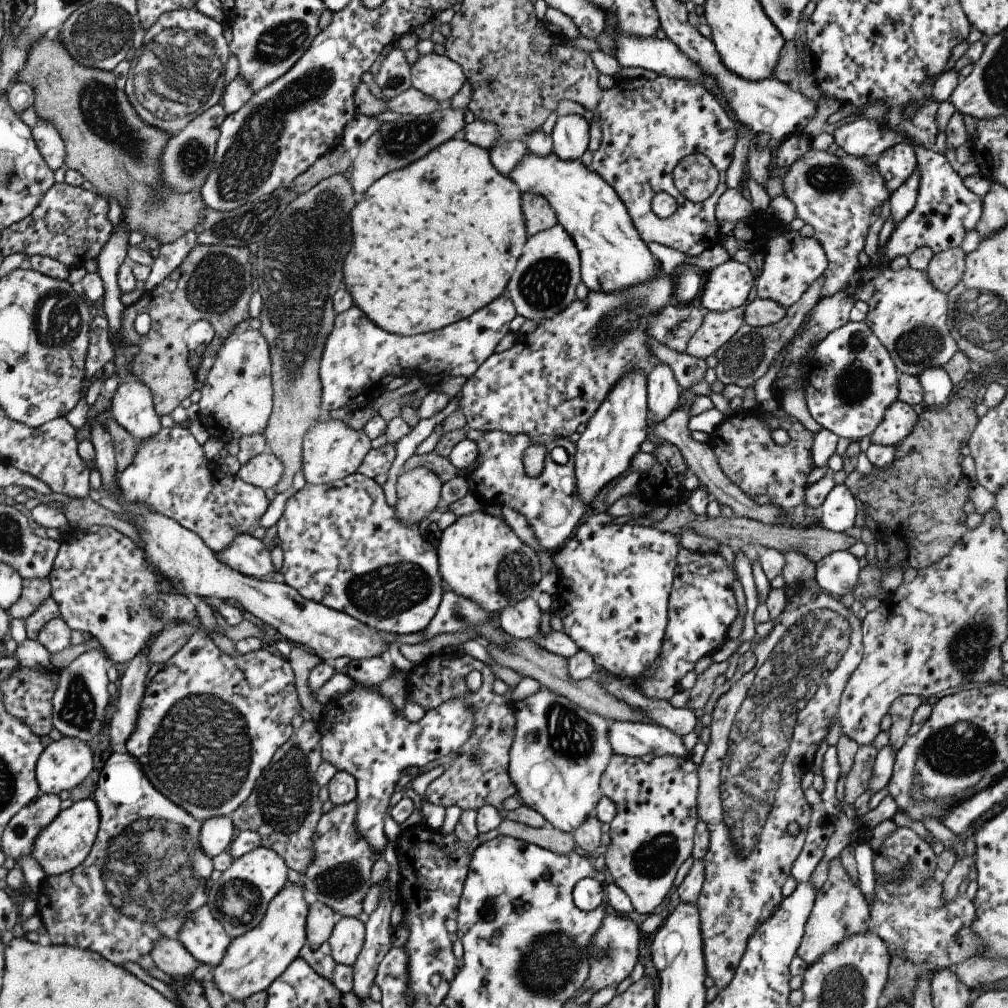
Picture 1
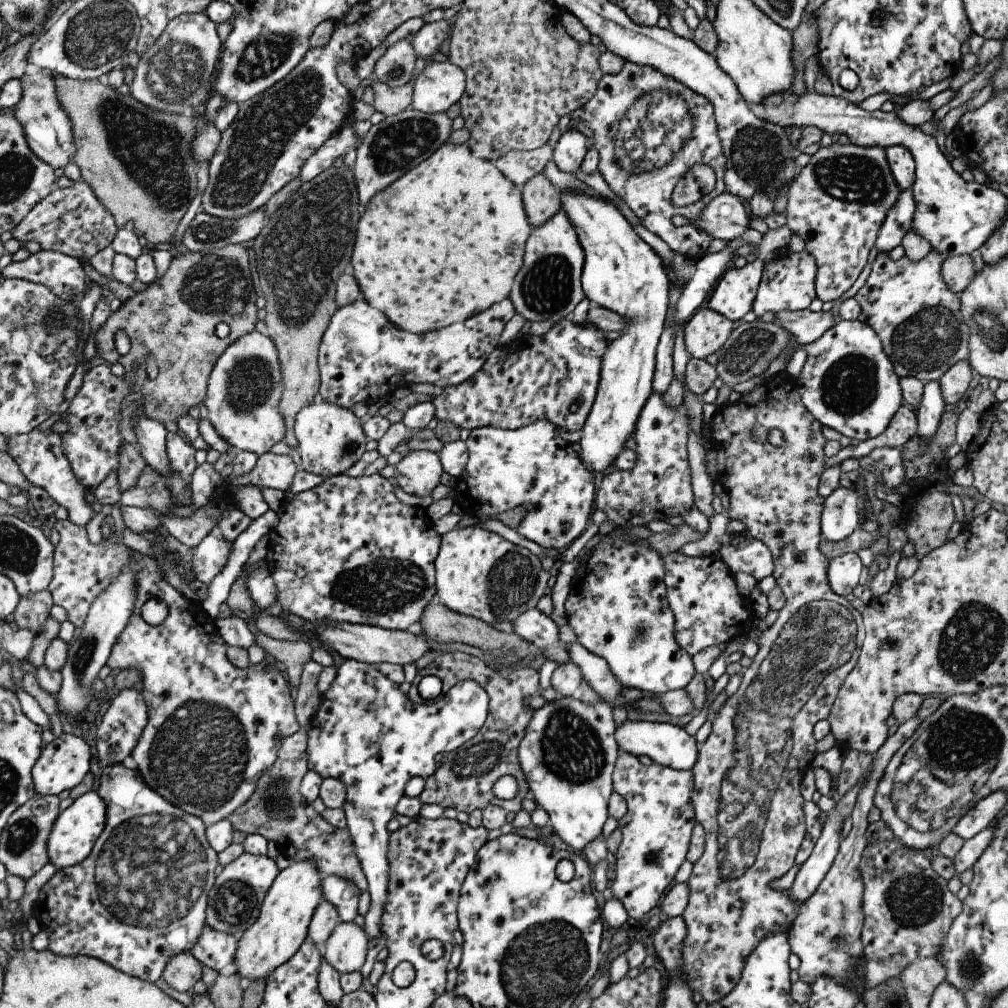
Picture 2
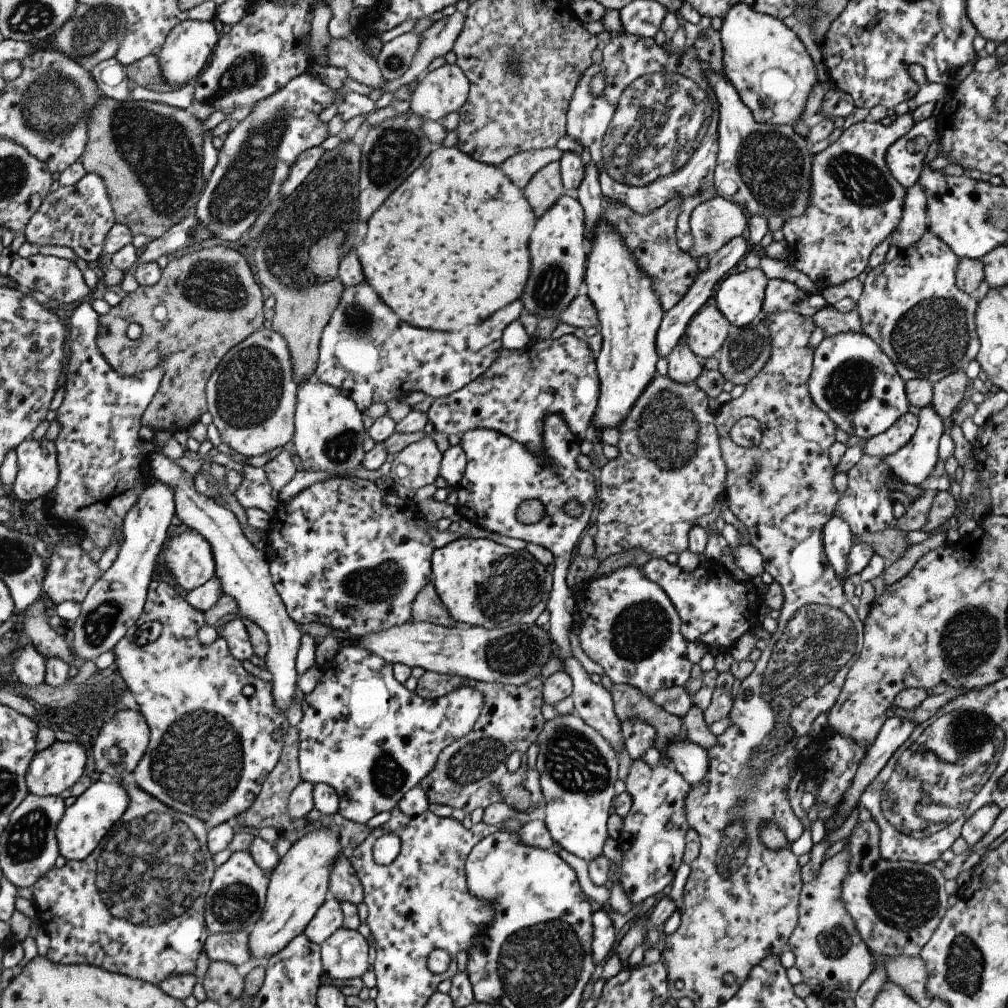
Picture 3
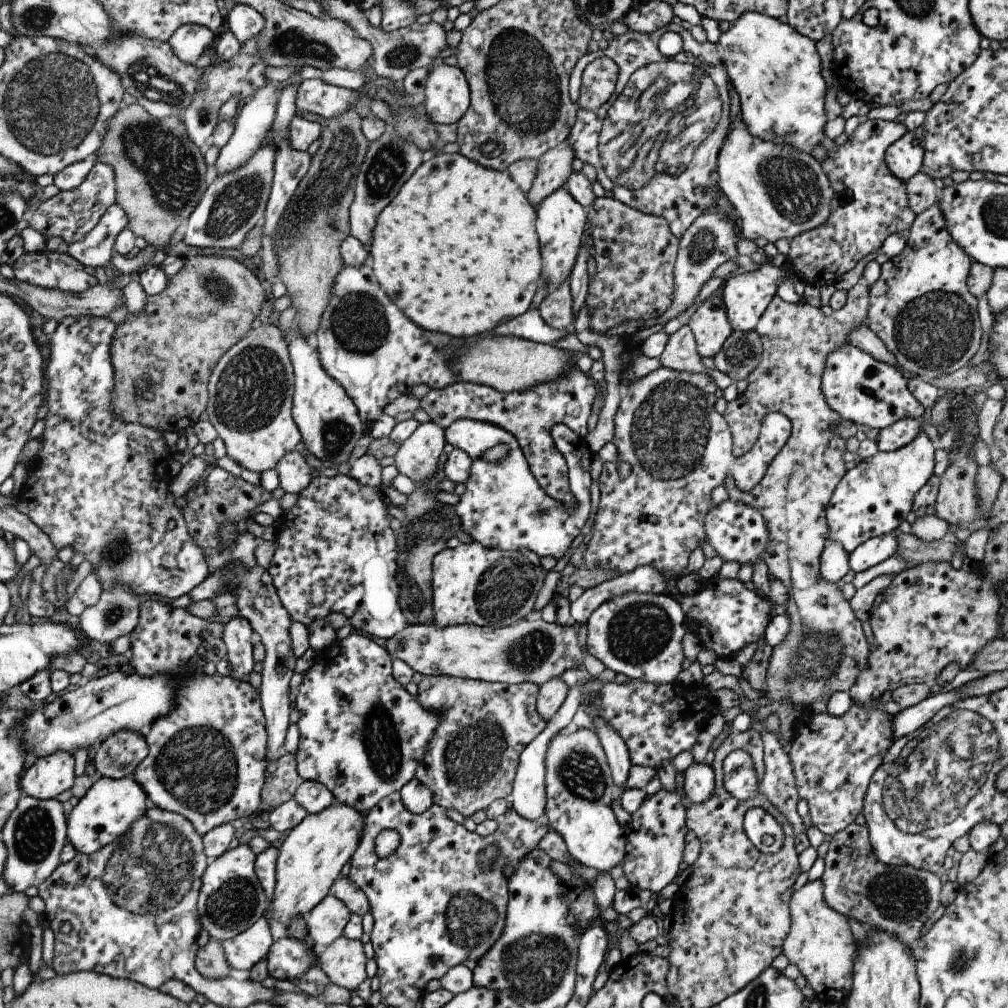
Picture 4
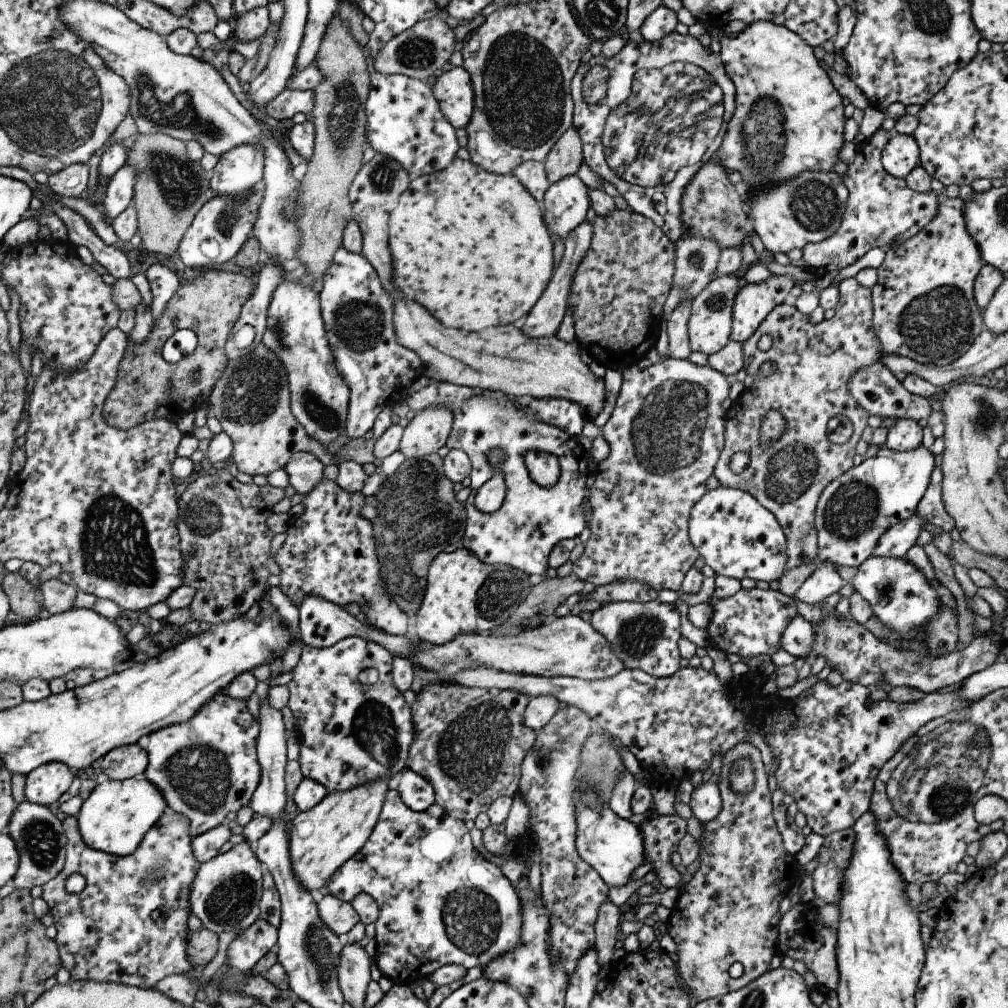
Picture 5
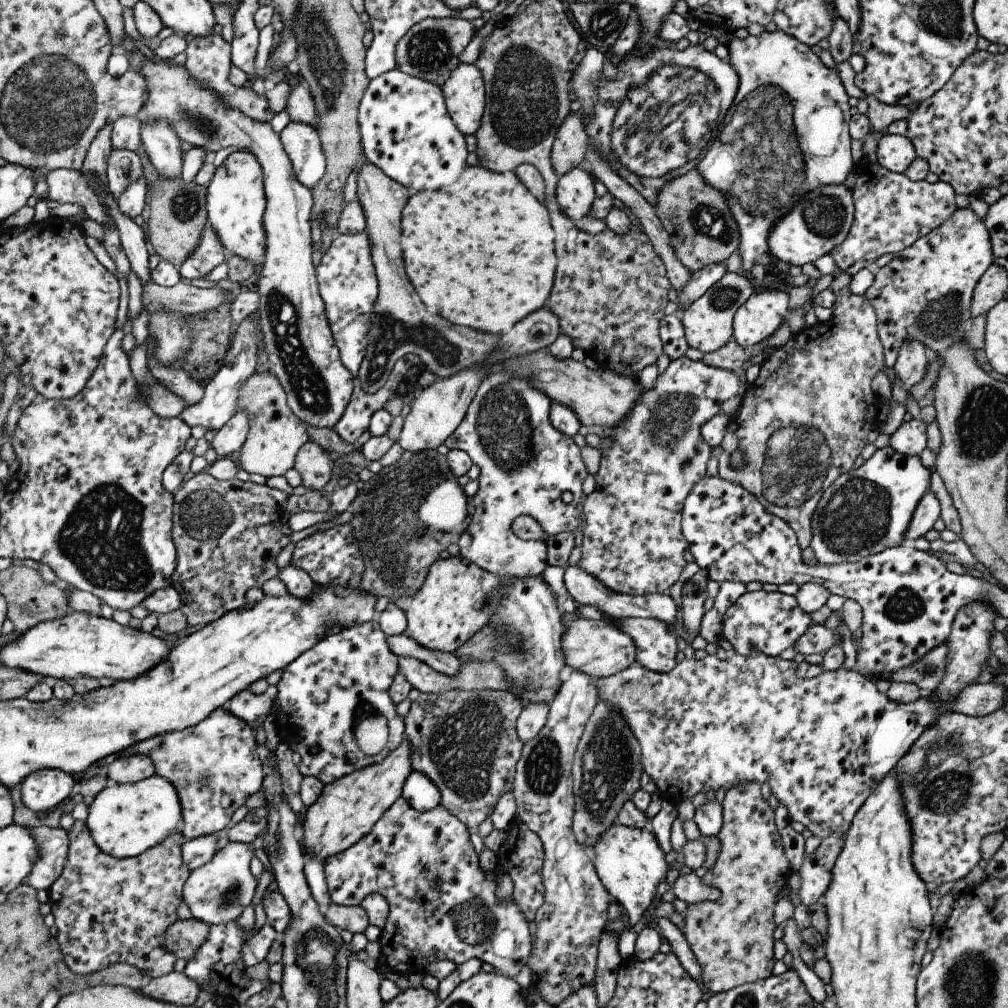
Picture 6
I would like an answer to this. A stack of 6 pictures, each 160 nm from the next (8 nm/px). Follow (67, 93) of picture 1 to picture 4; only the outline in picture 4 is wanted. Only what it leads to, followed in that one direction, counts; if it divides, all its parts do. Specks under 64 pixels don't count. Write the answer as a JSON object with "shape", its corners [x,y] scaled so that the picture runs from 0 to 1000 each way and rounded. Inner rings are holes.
{"shape":[[[134,102],[122,103],[107,119],[106,127],[100,136],[99,144],[93,151],[95,161],[104,162],[112,168],[113,202],[123,208],[127,226],[146,243],[155,247],[166,247],[169,232],[182,225],[188,211],[203,190],[203,162],[197,148],[188,139],[183,123],[178,116],[168,114],[157,120]]]}

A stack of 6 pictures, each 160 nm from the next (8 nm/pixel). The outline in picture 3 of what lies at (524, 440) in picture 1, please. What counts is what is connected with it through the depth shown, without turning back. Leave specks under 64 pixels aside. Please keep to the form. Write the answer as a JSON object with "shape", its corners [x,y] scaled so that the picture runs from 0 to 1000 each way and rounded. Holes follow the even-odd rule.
{"shape":[[[542,411],[539,419],[539,435],[540,435],[540,454],[544,457],[544,461],[540,464],[534,457],[534,452],[530,451],[519,439],[494,430],[487,426],[469,426],[458,431],[454,441],[462,452],[462,461],[457,476],[451,481],[451,490],[453,490],[453,498],[451,500],[451,513],[455,514],[460,522],[471,521],[497,532],[505,534],[513,534],[520,536],[522,539],[537,541],[549,551],[549,566],[544,572],[543,589],[540,593],[541,604],[545,607],[545,615],[542,622],[549,639],[553,642],[553,653],[557,655],[559,652],[566,650],[563,635],[563,623],[568,621],[571,615],[569,604],[572,602],[573,596],[568,594],[568,588],[563,582],[561,577],[561,568],[563,562],[567,556],[570,549],[571,541],[576,537],[576,533],[581,527],[583,521],[589,514],[588,508],[592,504],[592,496],[590,495],[590,487],[592,485],[591,469],[586,466],[576,467],[570,460],[570,453],[574,449],[574,434],[569,432],[559,419],[554,411]],[[526,494],[533,495],[539,500],[539,511],[529,520],[517,520],[511,514],[511,506],[518,496]],[[564,497],[570,497],[575,502],[575,509],[571,513],[567,513],[561,508],[560,502]]]}

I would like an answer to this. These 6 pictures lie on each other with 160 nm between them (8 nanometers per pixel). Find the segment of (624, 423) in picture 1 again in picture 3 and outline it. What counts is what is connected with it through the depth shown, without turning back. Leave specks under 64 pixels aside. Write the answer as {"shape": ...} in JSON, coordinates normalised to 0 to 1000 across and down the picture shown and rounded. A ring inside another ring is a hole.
{"shape":[[[596,214],[583,236],[581,253],[577,290],[591,308],[594,318],[592,327],[597,333],[594,349],[589,354],[593,373],[593,396],[585,417],[594,429],[599,426],[612,426],[636,388],[652,371],[650,336],[659,308],[656,306],[653,292],[647,287],[647,278],[635,267],[629,252],[620,244],[616,233],[602,219],[596,217]]]}

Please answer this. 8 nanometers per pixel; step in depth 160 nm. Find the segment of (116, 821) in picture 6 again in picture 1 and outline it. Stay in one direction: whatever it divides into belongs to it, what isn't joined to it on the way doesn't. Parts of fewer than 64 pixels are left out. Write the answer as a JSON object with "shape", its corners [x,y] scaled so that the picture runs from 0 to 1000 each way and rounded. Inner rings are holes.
{"shape":[[[82,793],[60,804],[41,823],[32,837],[30,849],[36,853],[45,869],[59,870],[68,866],[88,847],[97,822],[97,804],[91,793]]]}

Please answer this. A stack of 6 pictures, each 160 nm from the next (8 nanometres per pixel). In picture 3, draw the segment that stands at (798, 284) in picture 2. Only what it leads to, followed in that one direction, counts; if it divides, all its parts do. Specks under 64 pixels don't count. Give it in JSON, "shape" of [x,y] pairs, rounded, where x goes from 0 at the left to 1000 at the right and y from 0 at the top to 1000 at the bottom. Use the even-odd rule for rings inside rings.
{"shape":[[[763,276],[758,286],[758,295],[754,308],[759,313],[771,309],[787,309],[791,300],[801,298],[802,295],[803,292],[795,289],[787,281],[772,276]]]}

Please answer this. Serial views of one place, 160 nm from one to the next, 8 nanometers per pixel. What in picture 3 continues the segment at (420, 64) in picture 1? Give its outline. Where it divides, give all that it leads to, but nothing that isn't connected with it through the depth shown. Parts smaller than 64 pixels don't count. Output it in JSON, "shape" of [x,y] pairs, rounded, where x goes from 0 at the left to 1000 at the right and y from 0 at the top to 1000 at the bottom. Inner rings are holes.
{"shape":[[[441,63],[412,81],[403,102],[414,116],[437,120],[459,103],[464,87],[461,72],[451,63]]]}

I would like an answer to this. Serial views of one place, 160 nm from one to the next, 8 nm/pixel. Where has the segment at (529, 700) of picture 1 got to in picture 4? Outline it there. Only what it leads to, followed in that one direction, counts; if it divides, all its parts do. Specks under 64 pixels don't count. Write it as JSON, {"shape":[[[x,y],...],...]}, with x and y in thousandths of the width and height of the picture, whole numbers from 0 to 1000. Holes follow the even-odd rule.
{"shape":[[[576,721],[564,728],[549,729],[540,750],[540,814],[557,829],[569,854],[594,865],[615,858],[620,847],[619,827],[606,805],[608,778],[598,743],[587,724]]]}

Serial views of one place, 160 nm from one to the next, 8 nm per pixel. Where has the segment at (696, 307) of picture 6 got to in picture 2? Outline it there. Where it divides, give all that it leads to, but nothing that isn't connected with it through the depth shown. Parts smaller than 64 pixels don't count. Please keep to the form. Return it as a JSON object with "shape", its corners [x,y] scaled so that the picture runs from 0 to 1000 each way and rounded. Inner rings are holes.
{"shape":[[[697,304],[678,321],[679,344],[685,355],[698,356],[721,337],[729,320]]]}

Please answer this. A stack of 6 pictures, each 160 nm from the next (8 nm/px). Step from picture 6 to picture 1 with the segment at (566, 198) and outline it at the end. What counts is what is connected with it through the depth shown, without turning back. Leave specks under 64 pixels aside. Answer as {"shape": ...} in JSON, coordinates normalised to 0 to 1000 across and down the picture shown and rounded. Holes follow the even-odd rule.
{"shape":[[[553,221],[547,226],[523,234],[500,292],[506,296],[513,313],[535,319],[552,313],[571,296],[570,285],[574,278],[575,260],[571,244]]]}

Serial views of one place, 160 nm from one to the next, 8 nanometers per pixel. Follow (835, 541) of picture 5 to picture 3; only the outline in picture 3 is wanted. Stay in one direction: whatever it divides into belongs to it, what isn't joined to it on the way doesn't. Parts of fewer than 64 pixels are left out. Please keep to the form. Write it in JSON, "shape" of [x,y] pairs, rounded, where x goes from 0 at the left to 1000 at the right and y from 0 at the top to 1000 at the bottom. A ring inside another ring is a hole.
{"shape":[[[925,402],[915,403],[910,414],[910,425],[900,440],[897,440],[892,446],[879,453],[861,453],[856,451],[849,459],[840,466],[840,482],[836,490],[831,494],[826,511],[833,512],[841,520],[842,526],[846,531],[857,531],[858,529],[872,528],[877,524],[886,522],[888,514],[884,509],[884,500],[886,496],[881,494],[881,489],[888,487],[879,482],[879,476],[888,473],[893,479],[910,483],[926,467],[928,458],[930,458],[930,438],[932,433],[938,428],[933,413],[927,408]]]}

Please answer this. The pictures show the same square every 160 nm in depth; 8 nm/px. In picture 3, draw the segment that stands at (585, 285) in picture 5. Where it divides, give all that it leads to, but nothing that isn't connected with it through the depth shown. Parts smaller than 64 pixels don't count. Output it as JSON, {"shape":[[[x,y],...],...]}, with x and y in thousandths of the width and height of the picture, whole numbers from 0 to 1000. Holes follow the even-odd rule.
{"shape":[[[666,195],[658,204],[642,213],[635,213],[623,207],[620,203],[611,200],[610,203],[599,202],[596,217],[602,219],[615,233],[620,244],[629,252],[635,267],[647,278],[647,287],[653,292],[656,306],[663,309],[681,291],[684,283],[691,272],[691,259],[682,250],[678,250],[672,243],[669,235],[671,216],[675,211],[676,195]]]}

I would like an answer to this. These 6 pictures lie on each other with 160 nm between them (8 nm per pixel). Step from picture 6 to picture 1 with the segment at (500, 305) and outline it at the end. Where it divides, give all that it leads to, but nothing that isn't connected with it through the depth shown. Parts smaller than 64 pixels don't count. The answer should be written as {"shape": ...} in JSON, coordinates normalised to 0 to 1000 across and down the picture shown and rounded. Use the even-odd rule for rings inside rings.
{"shape":[[[449,136],[412,161],[393,170],[385,171],[375,177],[366,187],[354,195],[354,200],[346,209],[348,240],[346,248],[339,260],[339,280],[341,287],[347,292],[350,302],[359,311],[379,325],[383,330],[396,333],[410,333],[425,330],[443,322],[449,321],[458,315],[463,315],[474,306],[485,302],[490,296],[500,292],[503,279],[509,270],[512,258],[518,249],[518,244],[523,238],[520,214],[516,205],[517,191],[511,182],[498,174],[487,162],[484,148],[463,141],[460,137]]]}

